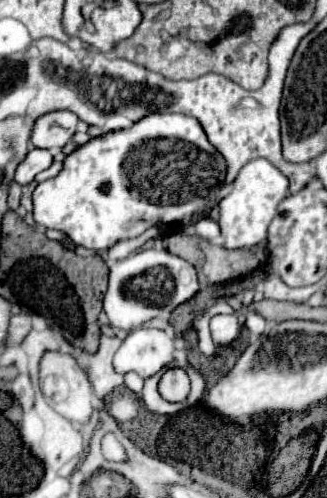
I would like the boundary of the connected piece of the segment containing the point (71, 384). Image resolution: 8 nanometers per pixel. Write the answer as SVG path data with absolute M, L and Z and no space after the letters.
M46 351L40 361L40 389L48 403L66 419L70 421L82 421L86 423L94 411L92 407L92 389L88 383L88 377L84 369L78 365L78 361L70 353L60 351Z

